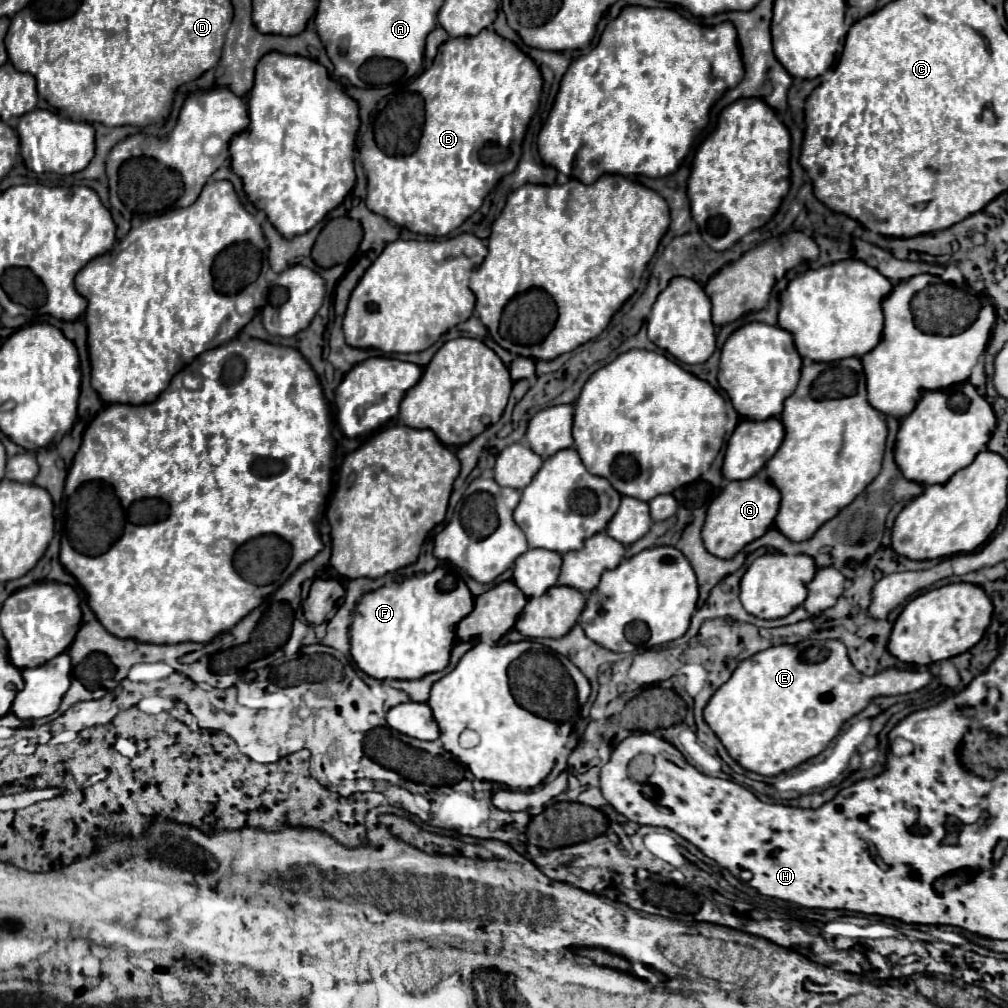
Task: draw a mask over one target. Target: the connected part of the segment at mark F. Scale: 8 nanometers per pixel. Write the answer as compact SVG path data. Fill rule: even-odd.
M436 567L432 573L417 573L411 577L405 578L401 583L394 582L390 585L385 585L372 591L372 593L366 593L360 603L356 605L356 613L354 613L354 621L350 626L350 653L356 661L356 665L368 673L370 677L374 679L402 679L402 681L410 681L410 679L420 679L428 673L434 673L434 671L442 671L448 661L450 661L450 651L454 647L454 639L456 639L456 625L474 609L474 597L470 593L470 589L466 587L464 579L460 577L460 573L456 569L450 569L450 567Z

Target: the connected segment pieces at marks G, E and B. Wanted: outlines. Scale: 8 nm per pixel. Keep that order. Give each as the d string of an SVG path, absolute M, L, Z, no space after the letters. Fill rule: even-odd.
M764 477L726 483L722 493L710 503L706 513L706 523L702 527L706 551L720 559L732 559L744 545L762 537L772 527L778 507L780 507L780 491Z
M834 639L778 645L760 651L750 659L744 659L732 673L732 677L712 695L704 709L704 719L718 735L722 745L728 749L730 757L738 761L746 771L754 771L764 777L774 777L822 753L836 737L842 723L864 711L870 699L882 695L888 697L912 693L926 687L930 681L932 675L928 669L918 669L916 673L902 669L886 669L874 677L860 675L850 663L846 647Z
M482 29L474 37L448 39L448 43L440 47L432 67L418 75L408 85L408 90L404 101L394 103L396 113L390 113L390 109L386 107L386 113L382 111L382 115L378 115L378 119L374 121L376 142L371 130L361 138L358 150L367 178L365 202L372 213L386 217L400 227L422 235L444 237L450 231L458 229L470 215L474 215L498 181L516 169L526 127L536 111L534 107L540 101L542 75L534 61L526 57L512 41L496 35L492 29ZM414 99L424 99L424 107L418 107Z

